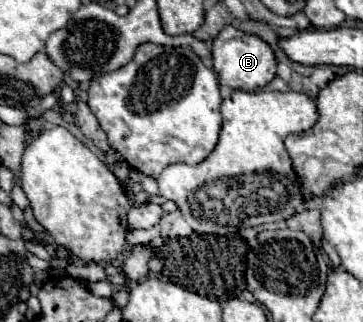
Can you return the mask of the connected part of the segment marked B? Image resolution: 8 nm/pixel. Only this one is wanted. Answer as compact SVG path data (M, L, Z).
M225 26L213 40L213 70L219 76L221 86L237 90L265 88L277 74L277 60L273 50L257 36L245 34L233 26Z

